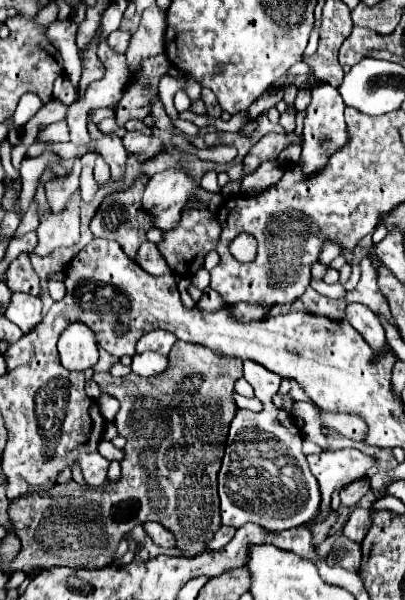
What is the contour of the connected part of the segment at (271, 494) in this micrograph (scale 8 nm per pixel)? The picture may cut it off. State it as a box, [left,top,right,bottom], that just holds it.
[219,361,339,547]

